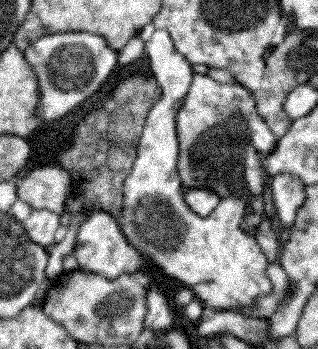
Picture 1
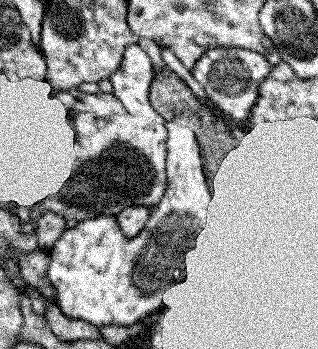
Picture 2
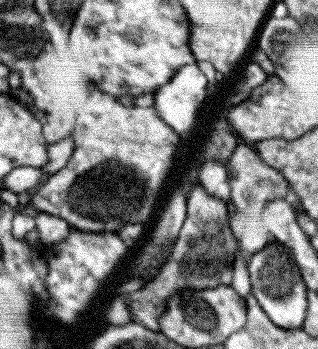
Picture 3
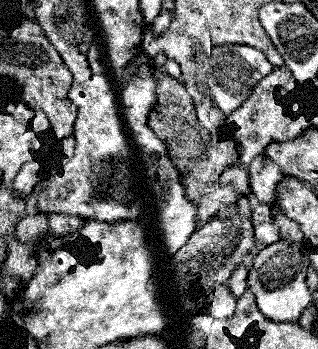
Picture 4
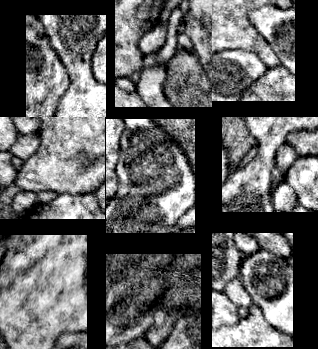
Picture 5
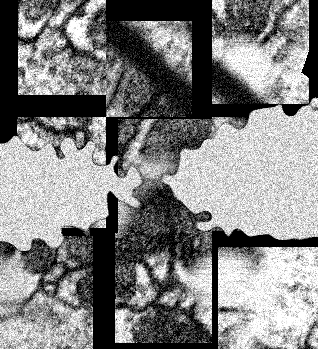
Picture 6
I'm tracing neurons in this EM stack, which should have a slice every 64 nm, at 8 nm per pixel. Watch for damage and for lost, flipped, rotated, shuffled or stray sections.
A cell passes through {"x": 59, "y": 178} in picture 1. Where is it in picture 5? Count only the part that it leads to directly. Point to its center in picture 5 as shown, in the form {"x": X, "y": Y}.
{"x": 286, "y": 154}

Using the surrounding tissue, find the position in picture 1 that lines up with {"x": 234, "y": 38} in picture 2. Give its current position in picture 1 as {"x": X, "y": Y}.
{"x": 63, "y": 27}

